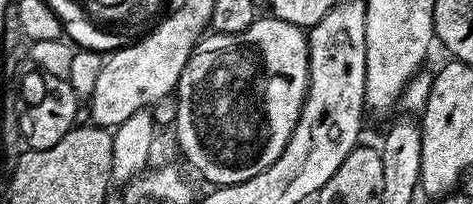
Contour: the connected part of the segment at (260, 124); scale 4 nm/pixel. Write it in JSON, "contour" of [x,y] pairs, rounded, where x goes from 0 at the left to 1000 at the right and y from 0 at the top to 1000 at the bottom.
{"contour":[[[550,78],[543,83],[537,118],[529,118],[529,137],[520,137],[520,157],[503,157],[501,167],[442,162],[438,176],[425,181],[423,201],[414,211],[414,225],[406,245],[406,270],[397,284],[393,333],[385,333],[381,417],[368,461],[374,500],[374,578],[368,603],[372,696],[381,711],[381,735],[389,750],[391,784],[397,789],[436,887],[448,892],[440,902],[446,902],[450,917],[501,912],[520,882],[529,882],[537,863],[545,863],[545,843],[571,824],[571,804],[579,804],[579,784],[588,784],[588,765],[596,765],[596,725],[605,725],[605,706],[630,608],[630,569],[638,549],[638,510],[647,490],[649,446],[651,176],[636,132],[613,118],[594,88],[577,88],[573,78],[560,78],[558,88],[558,78]]]}

